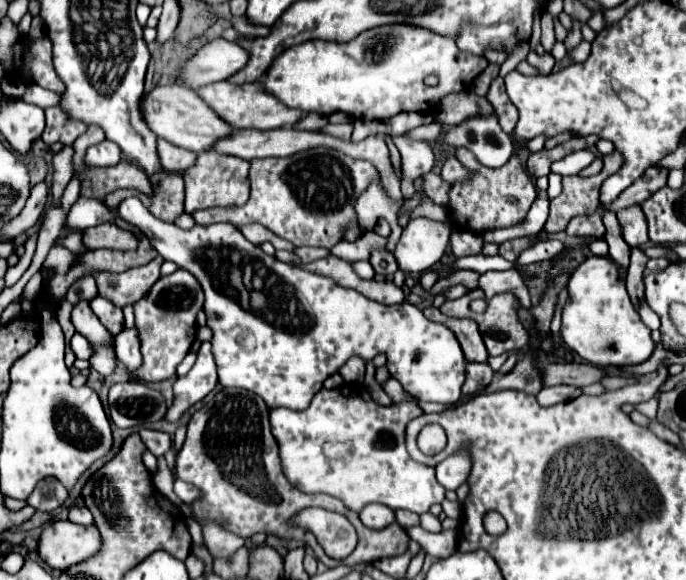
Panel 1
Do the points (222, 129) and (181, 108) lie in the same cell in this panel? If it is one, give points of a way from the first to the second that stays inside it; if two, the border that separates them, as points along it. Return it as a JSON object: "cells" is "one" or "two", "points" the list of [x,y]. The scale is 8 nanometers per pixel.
{"cells":"one","points":[[201,120]]}

